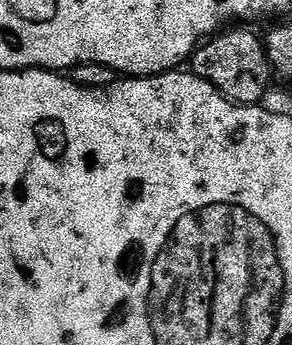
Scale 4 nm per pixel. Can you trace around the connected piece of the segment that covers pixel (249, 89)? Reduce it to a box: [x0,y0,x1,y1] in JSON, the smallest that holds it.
[188,27,272,105]

